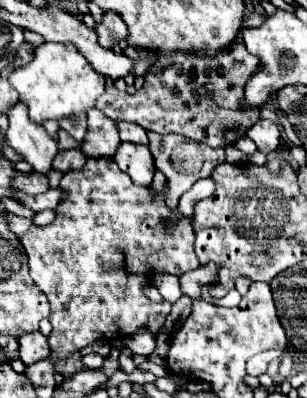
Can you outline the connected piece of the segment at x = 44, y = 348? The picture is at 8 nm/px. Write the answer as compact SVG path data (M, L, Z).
M39 331L25 333L19 337L19 359L25 365L33 365L49 355L49 343L47 337L43 337Z

